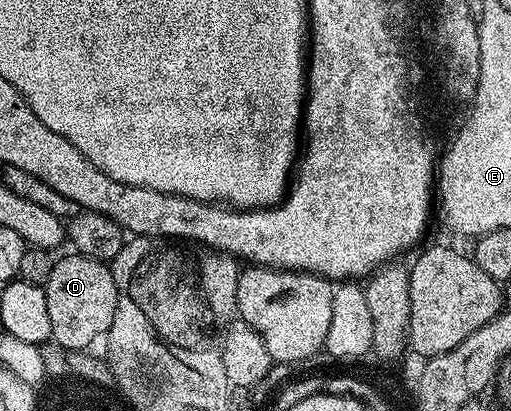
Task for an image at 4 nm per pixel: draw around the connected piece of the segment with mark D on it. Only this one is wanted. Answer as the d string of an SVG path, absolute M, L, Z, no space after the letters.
M80 254L65 256L54 263L43 285L47 298L47 314L51 317L51 340L71 351L92 349L97 339L104 337L113 324L117 309L117 287L113 269L104 260Z

